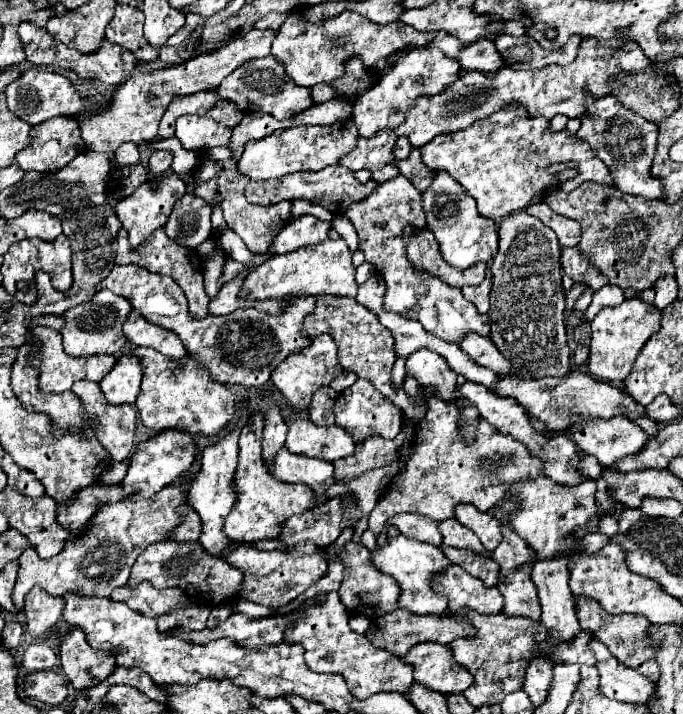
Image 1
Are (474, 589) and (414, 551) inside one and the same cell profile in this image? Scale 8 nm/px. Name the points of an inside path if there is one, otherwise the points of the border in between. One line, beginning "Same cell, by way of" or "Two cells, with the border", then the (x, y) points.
Two cells, with the border (448, 611), (449, 596), (446, 594), (446, 592), (438, 590), (436, 586), (433, 585), (433, 583), (437, 575), (442, 575), (452, 564)

